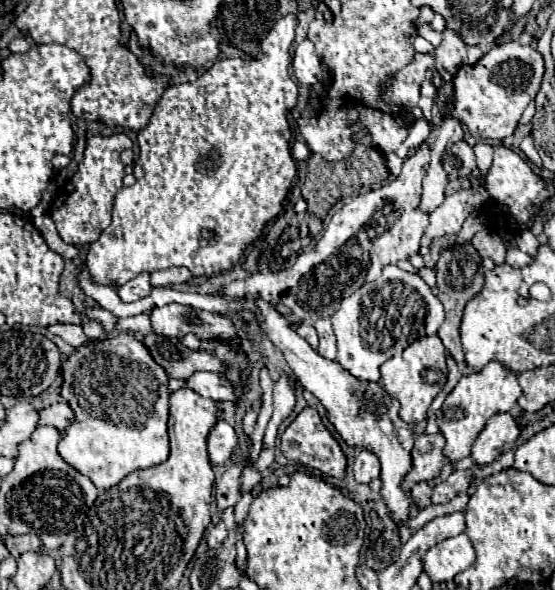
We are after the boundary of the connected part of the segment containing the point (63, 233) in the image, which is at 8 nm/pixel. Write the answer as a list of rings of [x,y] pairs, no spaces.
[[[125,133],[113,135],[91,135],[87,137],[87,147],[83,161],[77,165],[75,175],[59,189],[57,197],[51,203],[49,215],[55,221],[59,237],[69,245],[91,245],[95,237],[101,235],[111,223],[111,207],[115,193],[123,187],[125,165],[119,161],[123,149],[131,149],[133,141]]]

